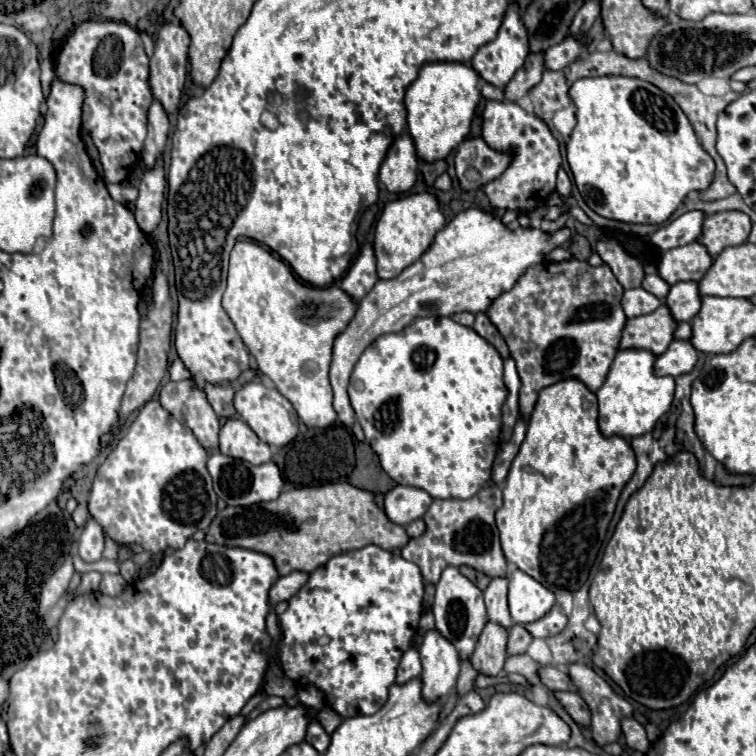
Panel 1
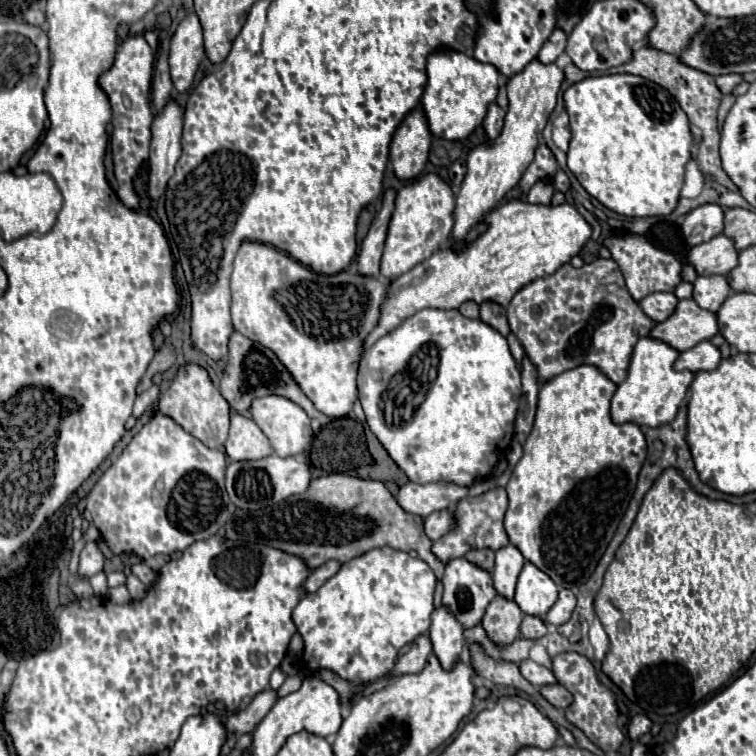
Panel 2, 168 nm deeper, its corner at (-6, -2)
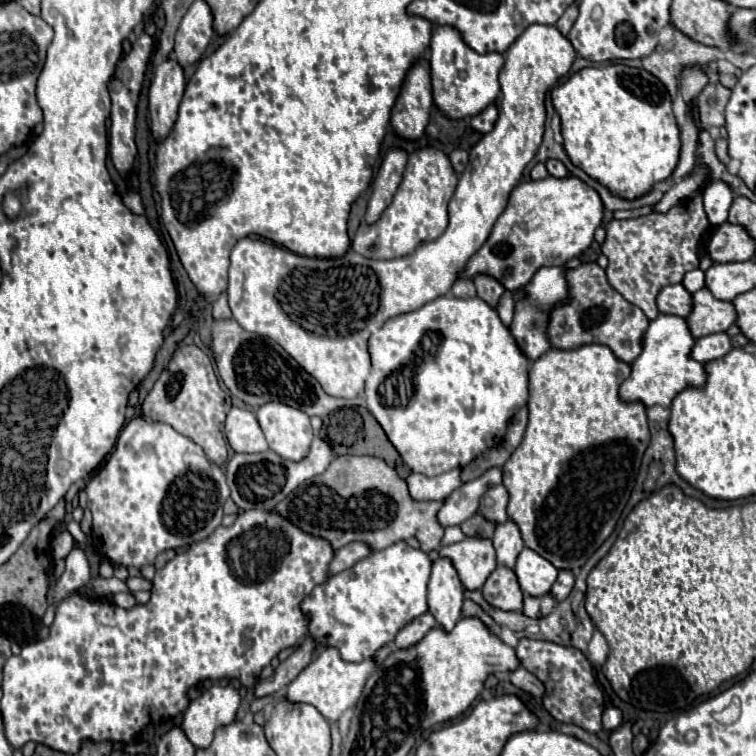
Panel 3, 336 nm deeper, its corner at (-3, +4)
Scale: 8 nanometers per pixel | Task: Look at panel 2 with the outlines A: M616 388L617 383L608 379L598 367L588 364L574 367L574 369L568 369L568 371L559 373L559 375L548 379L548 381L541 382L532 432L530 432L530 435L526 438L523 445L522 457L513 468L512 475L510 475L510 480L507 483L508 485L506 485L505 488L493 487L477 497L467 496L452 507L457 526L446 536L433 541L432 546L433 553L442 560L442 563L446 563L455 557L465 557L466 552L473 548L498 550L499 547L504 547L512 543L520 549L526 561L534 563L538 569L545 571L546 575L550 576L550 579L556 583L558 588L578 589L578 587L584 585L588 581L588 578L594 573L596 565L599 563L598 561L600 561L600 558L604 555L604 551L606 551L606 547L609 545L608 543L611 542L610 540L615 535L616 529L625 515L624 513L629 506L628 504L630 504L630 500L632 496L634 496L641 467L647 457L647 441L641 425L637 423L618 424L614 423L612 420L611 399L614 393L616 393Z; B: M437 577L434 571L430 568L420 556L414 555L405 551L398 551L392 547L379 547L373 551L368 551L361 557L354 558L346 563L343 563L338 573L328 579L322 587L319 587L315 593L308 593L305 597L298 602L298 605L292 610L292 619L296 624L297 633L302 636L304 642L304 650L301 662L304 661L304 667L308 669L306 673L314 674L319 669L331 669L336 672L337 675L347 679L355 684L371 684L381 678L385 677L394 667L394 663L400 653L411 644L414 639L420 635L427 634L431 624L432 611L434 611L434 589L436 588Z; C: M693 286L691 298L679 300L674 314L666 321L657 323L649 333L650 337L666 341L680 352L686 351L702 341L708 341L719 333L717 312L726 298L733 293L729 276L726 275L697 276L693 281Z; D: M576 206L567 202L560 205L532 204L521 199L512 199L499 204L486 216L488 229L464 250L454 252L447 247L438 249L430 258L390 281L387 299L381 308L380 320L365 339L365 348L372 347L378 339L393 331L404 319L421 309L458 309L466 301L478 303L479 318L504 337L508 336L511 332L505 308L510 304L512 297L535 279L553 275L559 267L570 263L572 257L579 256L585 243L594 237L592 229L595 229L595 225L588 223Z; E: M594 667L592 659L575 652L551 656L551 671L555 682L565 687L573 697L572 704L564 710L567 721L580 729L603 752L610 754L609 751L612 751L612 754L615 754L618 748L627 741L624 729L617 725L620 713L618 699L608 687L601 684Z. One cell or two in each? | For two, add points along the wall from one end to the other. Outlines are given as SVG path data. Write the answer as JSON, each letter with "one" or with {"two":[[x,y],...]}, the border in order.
{"A":{"two":[[505,488],[508,503],[503,517],[503,527],[509,542]]},"B":"one","C":{"two":[[691,298],[703,308],[716,312]]},"D":{"two":[[479,304],[485,300],[494,300],[505,307]]},"E":"one"}

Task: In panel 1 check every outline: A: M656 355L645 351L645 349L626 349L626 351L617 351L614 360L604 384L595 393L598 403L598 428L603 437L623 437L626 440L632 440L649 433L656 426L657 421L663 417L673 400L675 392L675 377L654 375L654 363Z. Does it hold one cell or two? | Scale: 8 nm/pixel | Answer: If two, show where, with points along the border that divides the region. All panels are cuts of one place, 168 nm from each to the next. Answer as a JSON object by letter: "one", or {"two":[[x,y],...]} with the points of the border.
{"A":"one"}

